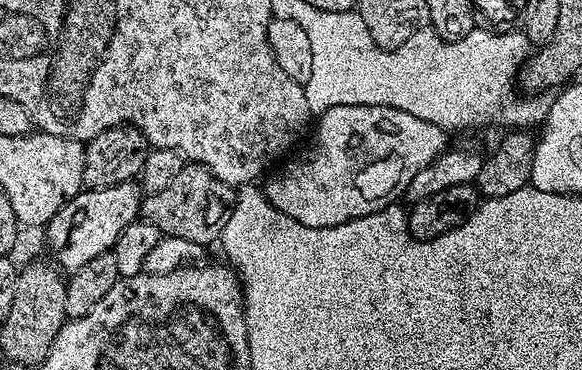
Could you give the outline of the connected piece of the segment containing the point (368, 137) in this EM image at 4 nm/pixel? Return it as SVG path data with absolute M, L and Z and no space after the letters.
M339 104L320 111L318 118L321 119L318 120L317 127L316 122L312 127L313 139L310 140L309 146L302 145L296 153L286 157L264 179L266 182L265 187L263 186L265 200L275 210L311 228L338 226L351 218L362 218L377 210L384 210L386 206L404 195L412 177L434 162L447 146L446 131L440 126L431 124L419 116L411 116L411 112L403 112L391 106Z

